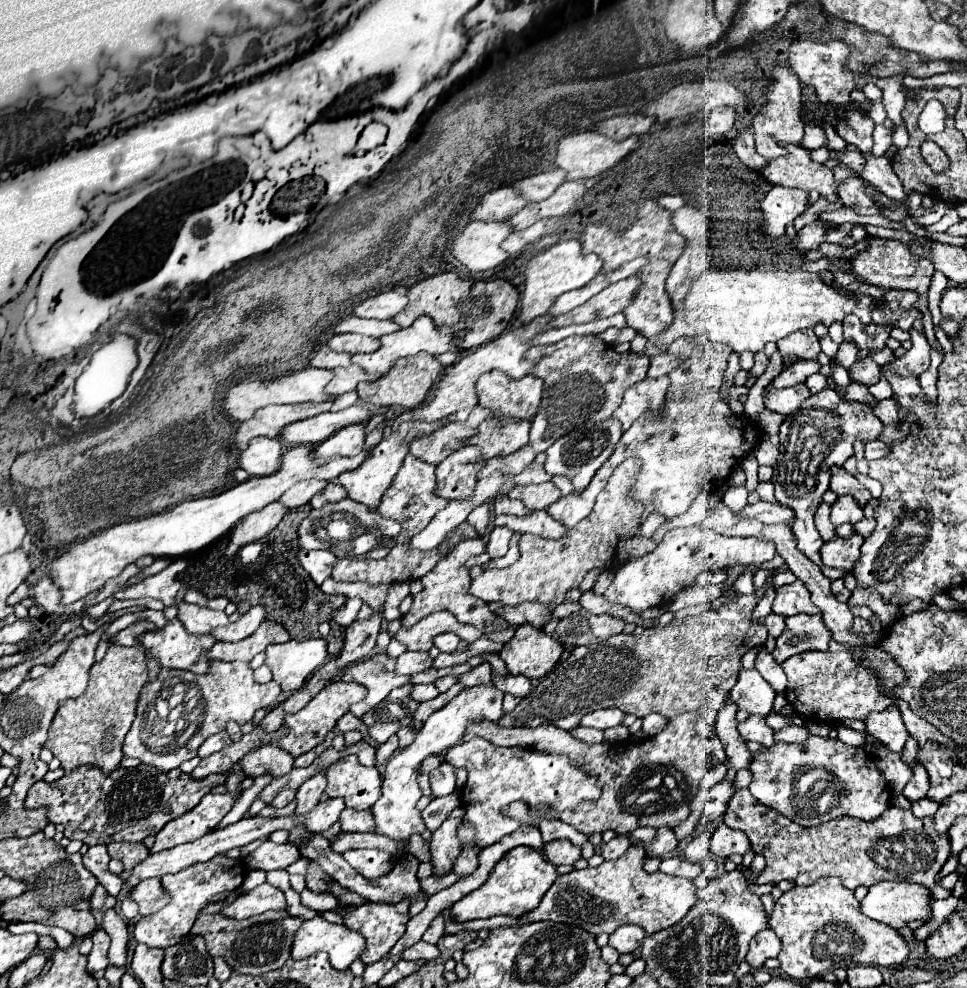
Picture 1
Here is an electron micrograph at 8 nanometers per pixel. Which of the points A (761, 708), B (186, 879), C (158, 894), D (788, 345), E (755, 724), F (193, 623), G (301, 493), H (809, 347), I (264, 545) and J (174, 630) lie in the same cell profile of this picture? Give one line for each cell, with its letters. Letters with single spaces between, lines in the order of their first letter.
A
B
C
D H
E
F
G
I
J

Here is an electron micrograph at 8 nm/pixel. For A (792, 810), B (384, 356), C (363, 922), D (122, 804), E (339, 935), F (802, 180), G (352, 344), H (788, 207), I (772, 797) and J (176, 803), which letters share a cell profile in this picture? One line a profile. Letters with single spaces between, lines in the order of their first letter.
A I
B
C
D J
E
F
G
H

